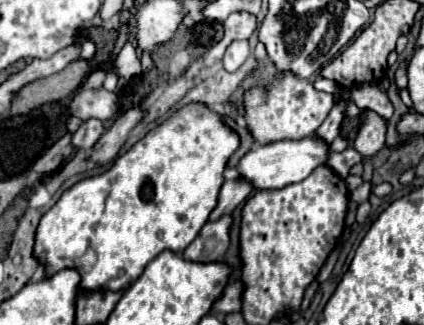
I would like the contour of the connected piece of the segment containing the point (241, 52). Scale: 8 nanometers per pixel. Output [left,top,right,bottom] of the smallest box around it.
[223,41,249,73]

